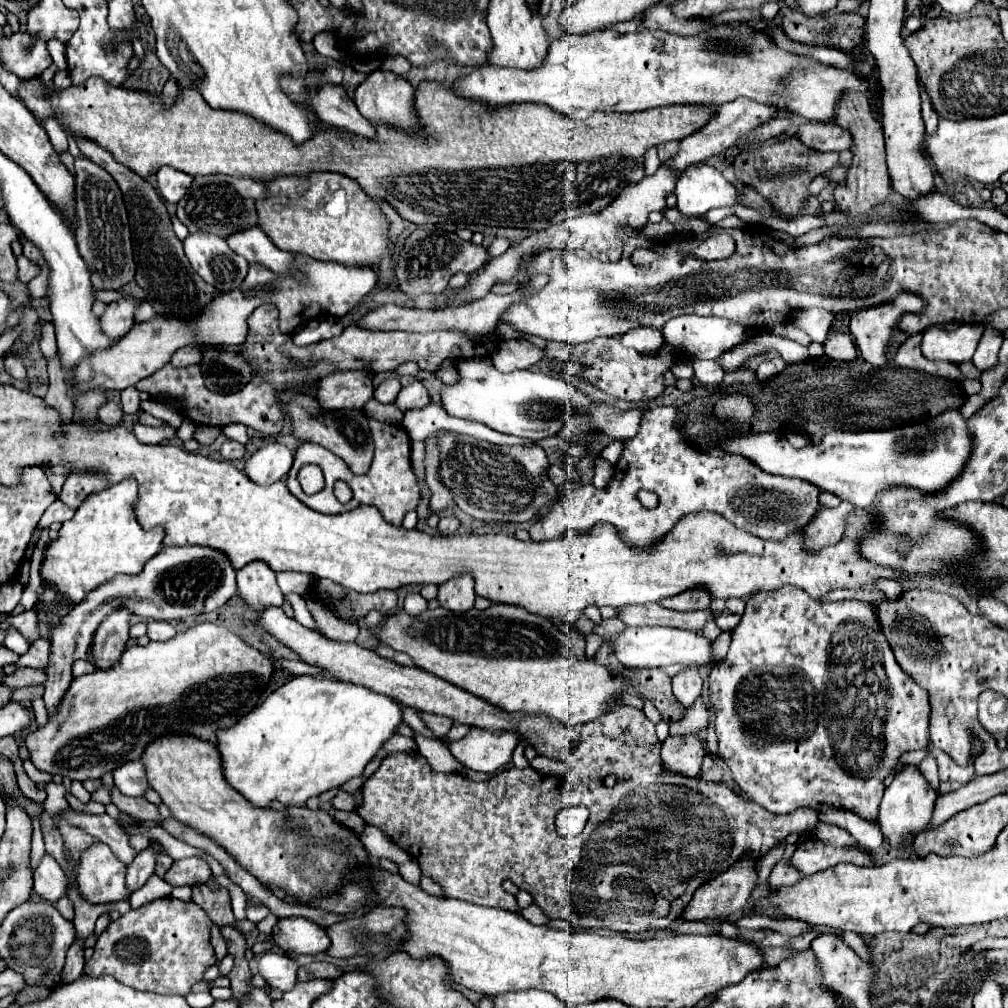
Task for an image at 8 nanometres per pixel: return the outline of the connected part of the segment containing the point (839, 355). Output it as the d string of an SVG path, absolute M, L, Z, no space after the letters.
M849 334L829 336L827 344L825 344L825 350L827 350L827 356L831 360L855 360L855 356L857 356L855 342Z

